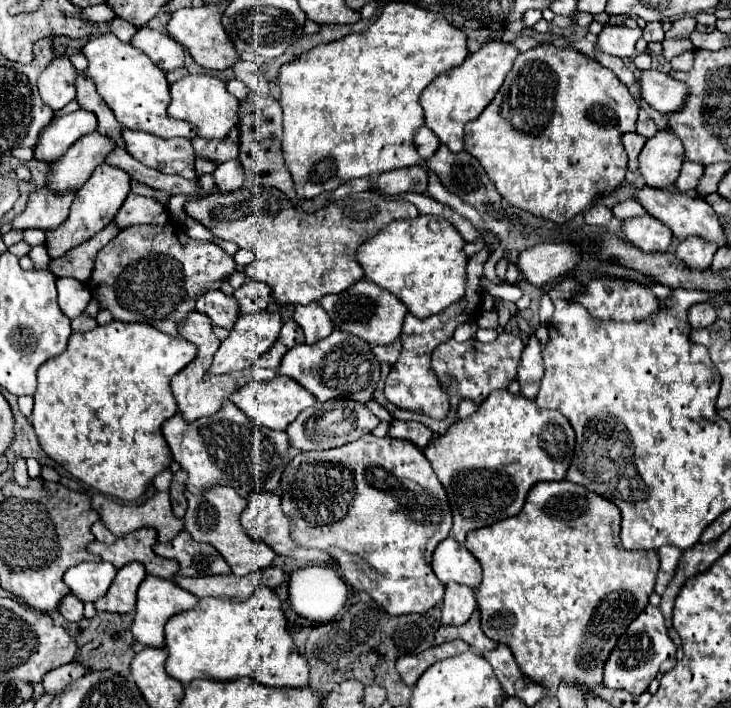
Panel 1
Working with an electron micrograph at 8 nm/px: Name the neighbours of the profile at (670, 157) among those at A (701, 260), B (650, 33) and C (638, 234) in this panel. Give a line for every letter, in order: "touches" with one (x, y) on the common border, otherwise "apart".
A: apart
B: apart
C: apart

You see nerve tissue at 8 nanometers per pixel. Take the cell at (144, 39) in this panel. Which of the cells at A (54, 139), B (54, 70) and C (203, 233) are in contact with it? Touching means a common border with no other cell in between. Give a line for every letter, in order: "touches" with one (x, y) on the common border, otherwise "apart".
A: apart
B: apart
C: apart

